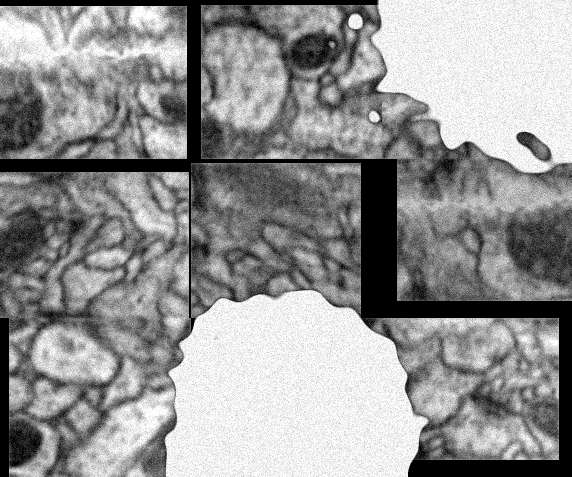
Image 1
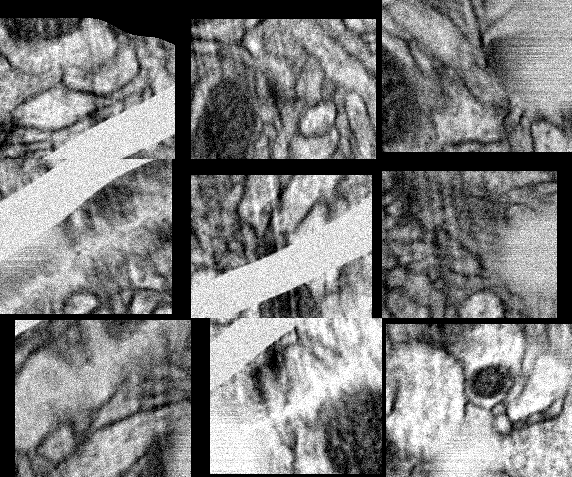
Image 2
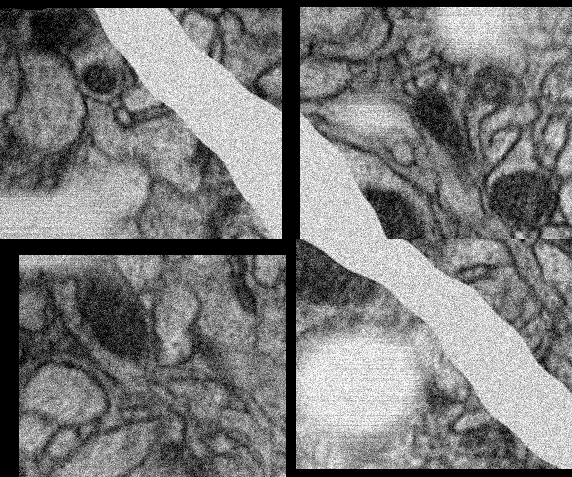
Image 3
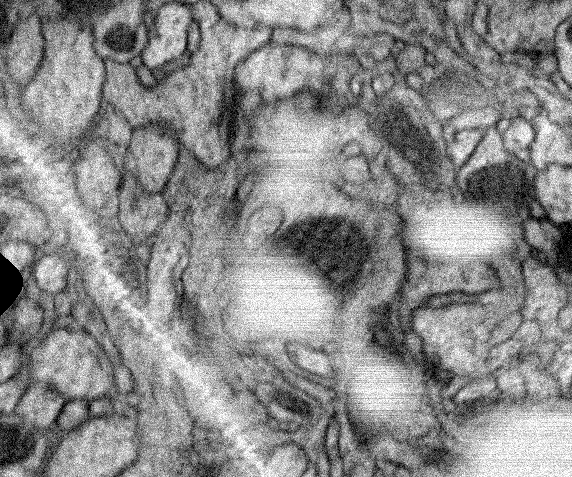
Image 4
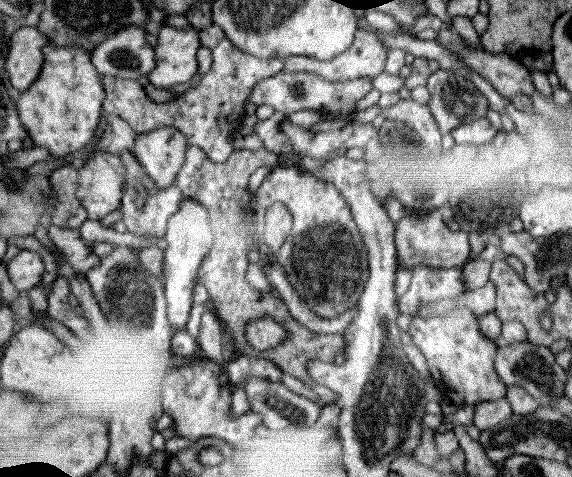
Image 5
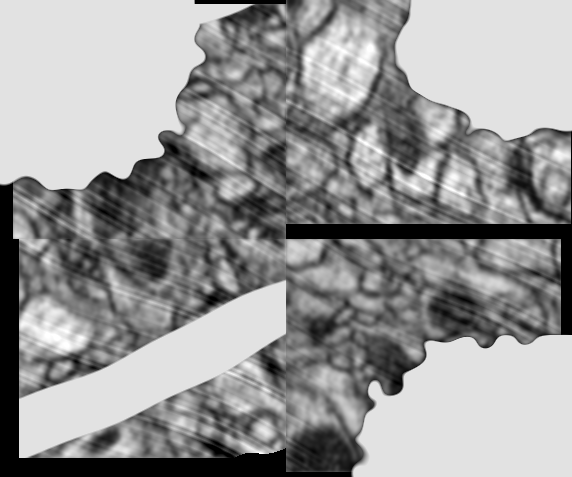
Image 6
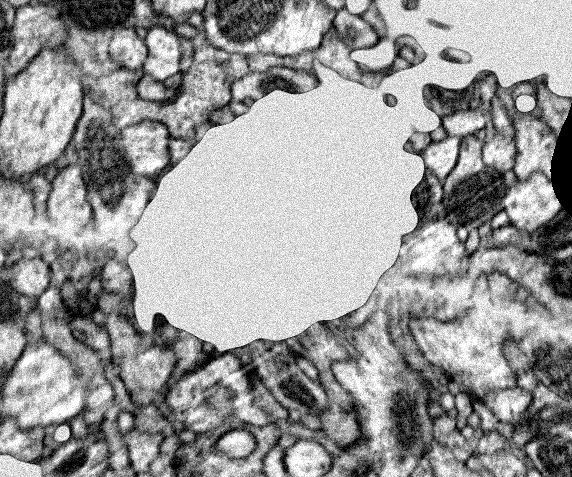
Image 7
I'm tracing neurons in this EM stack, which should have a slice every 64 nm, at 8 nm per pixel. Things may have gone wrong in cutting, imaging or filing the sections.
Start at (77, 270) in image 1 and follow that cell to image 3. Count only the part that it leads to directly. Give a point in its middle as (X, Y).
(485, 441)

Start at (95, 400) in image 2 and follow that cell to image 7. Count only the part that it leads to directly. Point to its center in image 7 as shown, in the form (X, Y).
(40, 390)

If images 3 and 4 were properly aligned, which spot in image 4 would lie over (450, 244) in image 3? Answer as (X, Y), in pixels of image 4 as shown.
(416, 268)

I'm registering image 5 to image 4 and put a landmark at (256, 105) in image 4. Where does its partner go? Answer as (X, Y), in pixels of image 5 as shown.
(267, 118)

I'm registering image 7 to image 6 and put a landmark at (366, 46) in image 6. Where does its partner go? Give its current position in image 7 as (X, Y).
(69, 86)

